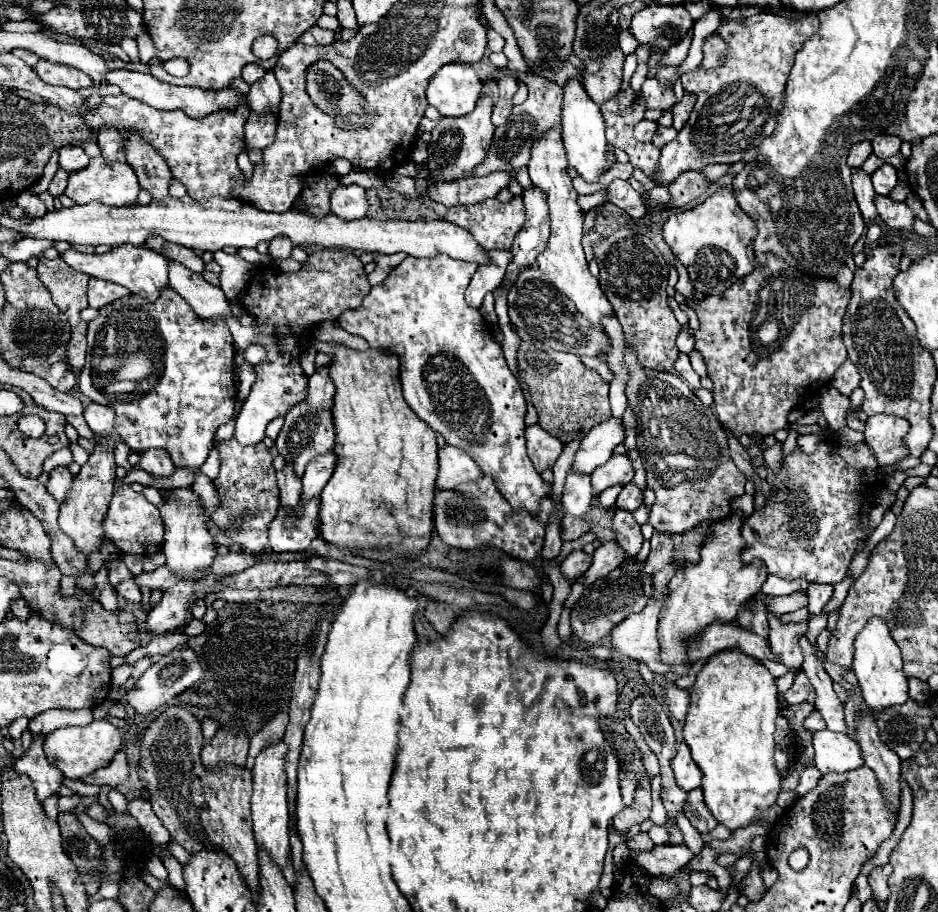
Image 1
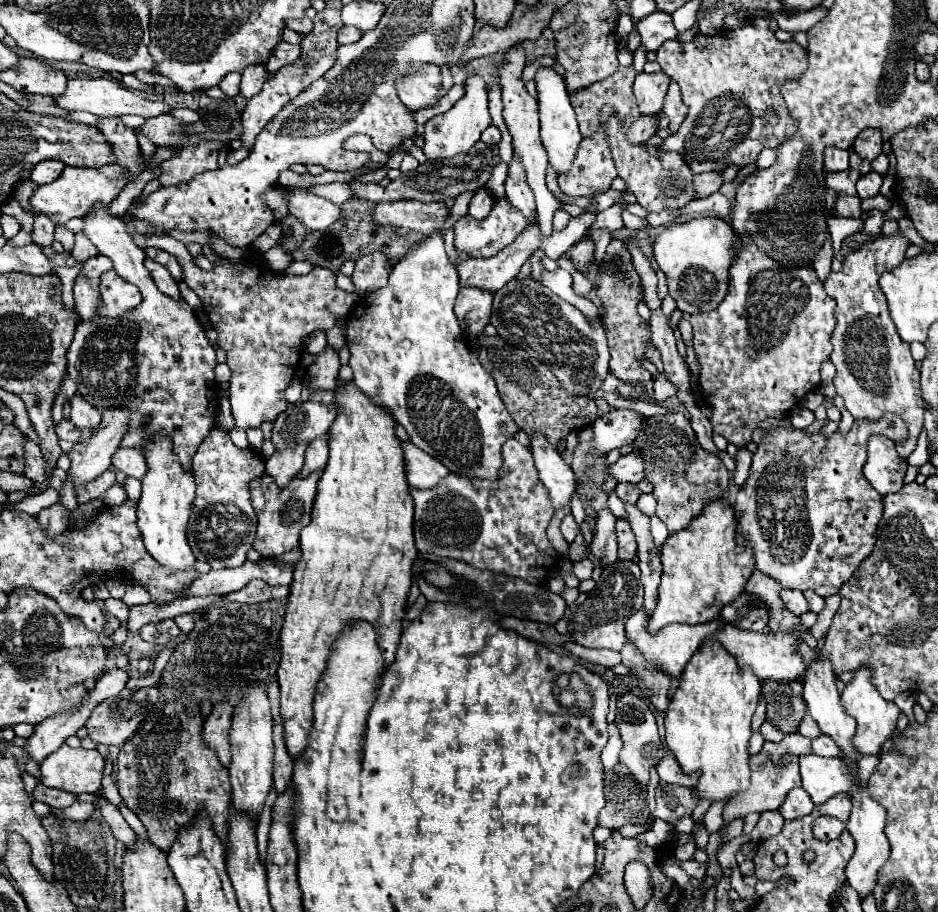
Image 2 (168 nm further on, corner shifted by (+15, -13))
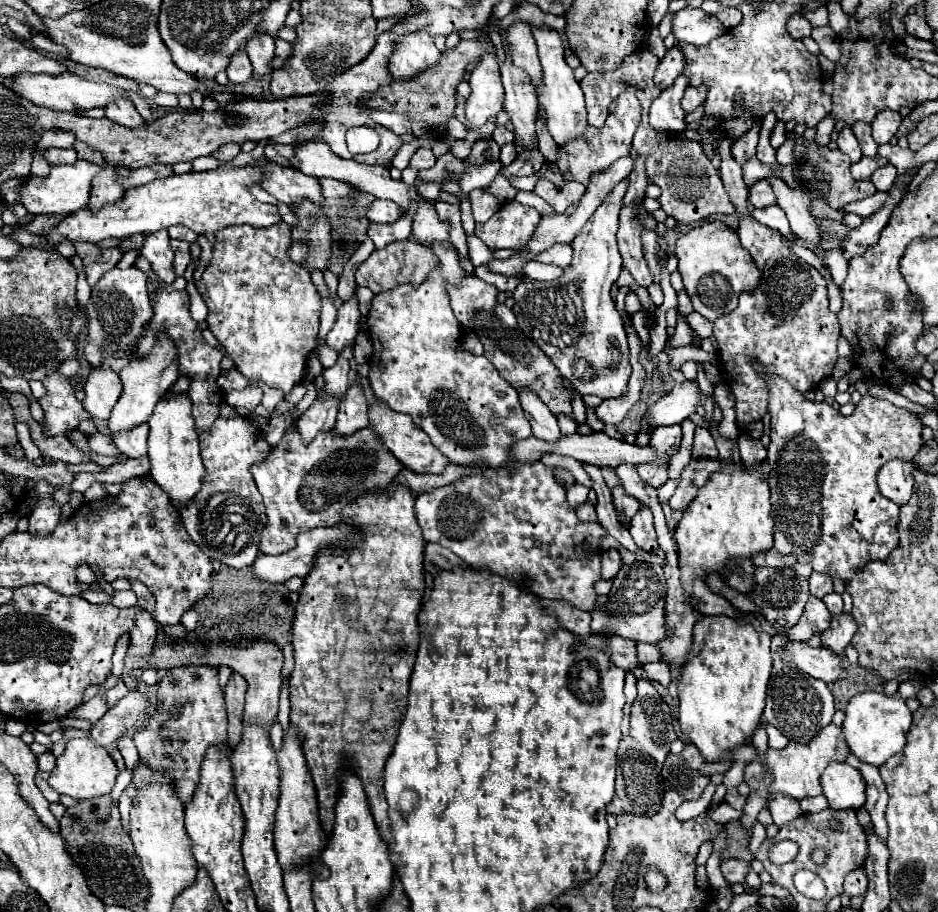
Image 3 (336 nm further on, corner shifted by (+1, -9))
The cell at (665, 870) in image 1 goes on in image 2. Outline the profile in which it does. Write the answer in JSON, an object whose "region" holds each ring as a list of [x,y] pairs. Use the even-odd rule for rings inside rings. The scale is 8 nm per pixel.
{"region":[[[680,861],[680,867],[694,879],[702,881],[704,879],[704,873],[706,873],[706,865],[700,865],[696,861]]]}

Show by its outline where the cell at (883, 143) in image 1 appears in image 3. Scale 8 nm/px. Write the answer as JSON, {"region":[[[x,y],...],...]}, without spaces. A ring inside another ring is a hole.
{"region":[[[882,109],[882,113],[878,113],[878,117],[874,117],[872,121],[872,137],[878,145],[884,145],[888,143],[898,127],[900,127],[900,115],[896,111],[890,111],[890,109]]]}

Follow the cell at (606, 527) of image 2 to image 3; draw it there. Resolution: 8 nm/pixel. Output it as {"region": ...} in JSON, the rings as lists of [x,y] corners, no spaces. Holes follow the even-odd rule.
{"region":[[[618,485],[618,487],[612,489],[612,497],[614,497],[614,507],[622,509],[622,513],[626,515],[626,519],[630,519],[640,509],[638,501],[634,501],[634,497],[630,497],[628,493],[624,493],[622,485]]]}

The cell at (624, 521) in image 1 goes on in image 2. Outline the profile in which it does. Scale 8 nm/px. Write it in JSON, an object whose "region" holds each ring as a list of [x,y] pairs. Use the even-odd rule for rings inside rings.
{"region":[[[616,519],[616,533],[618,533],[618,559],[626,561],[636,555],[636,539],[634,533],[624,519]]]}

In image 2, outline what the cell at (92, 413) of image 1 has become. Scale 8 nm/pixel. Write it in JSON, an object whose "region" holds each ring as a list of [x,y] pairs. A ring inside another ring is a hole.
{"region":[[[74,395],[74,397],[70,399],[70,407],[72,407],[70,421],[72,421],[80,431],[84,431],[84,429],[94,431],[94,429],[100,425],[100,421],[102,421],[100,413],[98,413],[84,397]]]}

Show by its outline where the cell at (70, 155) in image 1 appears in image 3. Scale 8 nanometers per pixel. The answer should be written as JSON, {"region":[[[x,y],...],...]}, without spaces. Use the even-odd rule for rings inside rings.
{"region":[[[50,147],[50,149],[44,151],[44,159],[46,159],[48,163],[52,163],[52,165],[56,165],[56,163],[66,163],[66,165],[70,165],[70,163],[74,163],[78,157],[76,157],[76,151],[74,151],[74,149],[56,149],[56,147]]]}

